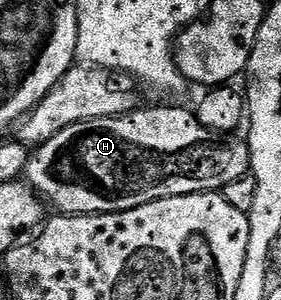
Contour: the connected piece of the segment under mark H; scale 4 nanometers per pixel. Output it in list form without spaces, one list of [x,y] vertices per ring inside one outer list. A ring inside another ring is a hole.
[[[139,106],[132,112],[76,122],[60,130],[29,153],[24,176],[39,197],[46,202],[51,200],[59,213],[93,214],[126,212],[138,204],[159,200],[161,196],[184,196],[191,185],[196,186],[199,192],[209,192],[218,186],[214,184],[231,184],[250,171],[250,145],[243,137],[241,140],[238,134],[223,134],[204,127],[191,109],[189,112],[186,108]],[[66,188],[70,192],[82,189],[78,197],[66,196]]]

